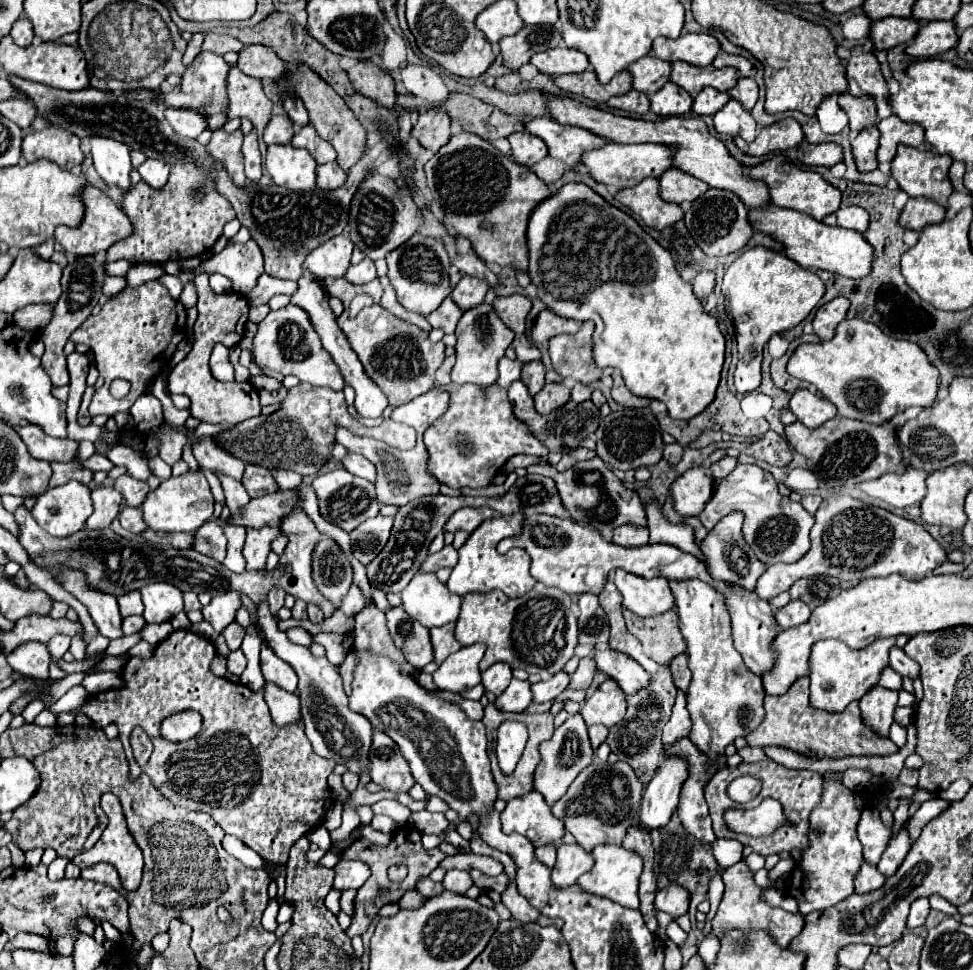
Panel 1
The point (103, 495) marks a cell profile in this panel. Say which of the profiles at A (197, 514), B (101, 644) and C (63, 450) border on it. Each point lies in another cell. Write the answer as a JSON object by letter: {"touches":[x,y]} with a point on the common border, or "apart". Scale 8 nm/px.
{"A":"apart","B":"apart","C":"apart"}

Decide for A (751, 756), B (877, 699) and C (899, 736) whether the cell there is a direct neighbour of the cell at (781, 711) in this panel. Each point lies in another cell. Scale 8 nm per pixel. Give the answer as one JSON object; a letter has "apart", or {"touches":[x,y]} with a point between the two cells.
{"A":{"touches":[756,746]},"B":{"touches":[867,723]},"C":{"touches":[893,741]}}

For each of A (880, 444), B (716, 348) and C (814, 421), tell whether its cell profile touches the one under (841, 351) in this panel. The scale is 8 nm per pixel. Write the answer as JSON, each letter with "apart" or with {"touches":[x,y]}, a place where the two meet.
{"A":{"touches":[864,420]},"B":"apart","C":{"touches":[825,398]}}

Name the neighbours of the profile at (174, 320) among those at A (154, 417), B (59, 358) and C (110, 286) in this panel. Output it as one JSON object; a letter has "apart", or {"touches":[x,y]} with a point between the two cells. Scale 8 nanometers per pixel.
{"A":{"touches":[135,400]},"B":{"touches":[79,325]},"C":{"touches":[119,291]}}

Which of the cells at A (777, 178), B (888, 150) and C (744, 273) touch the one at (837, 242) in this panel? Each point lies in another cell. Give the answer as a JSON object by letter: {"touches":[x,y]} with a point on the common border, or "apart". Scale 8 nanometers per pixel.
{"A":{"touches":[797,210]},"B":"apart","C":{"touches":[797,262]}}

